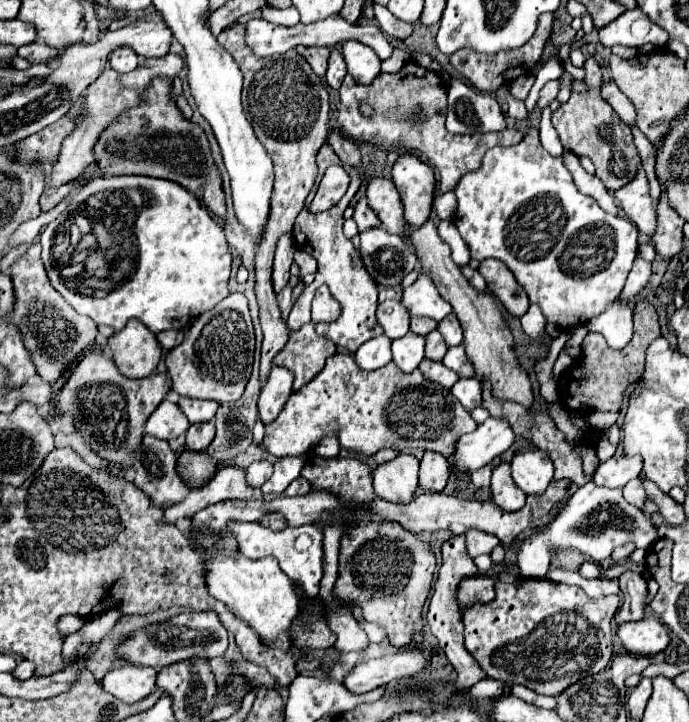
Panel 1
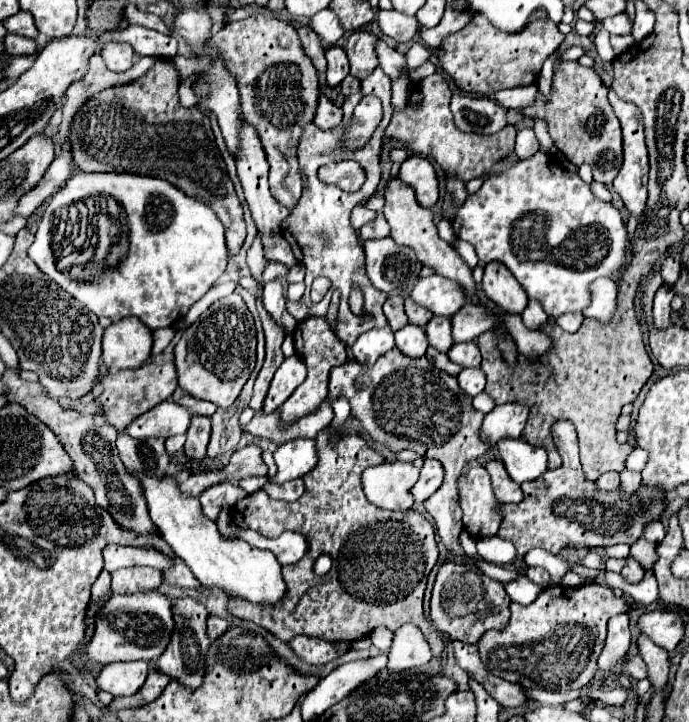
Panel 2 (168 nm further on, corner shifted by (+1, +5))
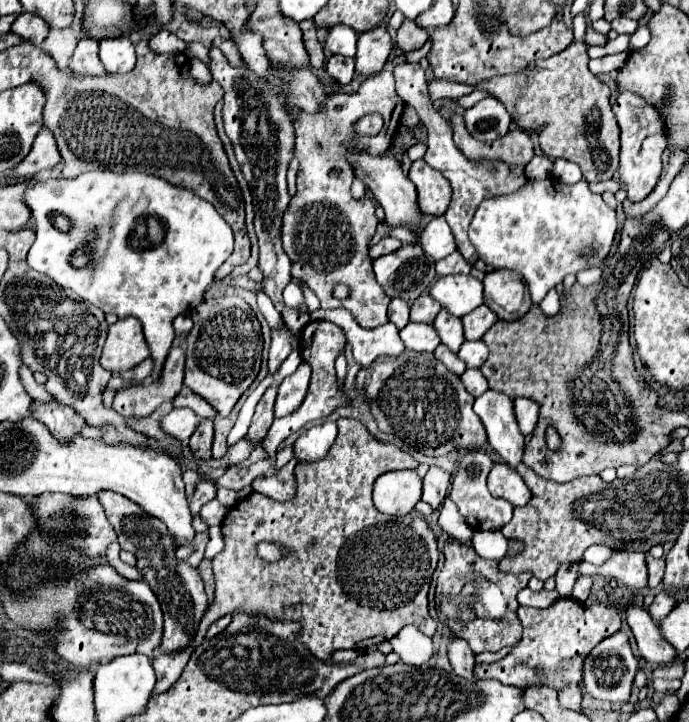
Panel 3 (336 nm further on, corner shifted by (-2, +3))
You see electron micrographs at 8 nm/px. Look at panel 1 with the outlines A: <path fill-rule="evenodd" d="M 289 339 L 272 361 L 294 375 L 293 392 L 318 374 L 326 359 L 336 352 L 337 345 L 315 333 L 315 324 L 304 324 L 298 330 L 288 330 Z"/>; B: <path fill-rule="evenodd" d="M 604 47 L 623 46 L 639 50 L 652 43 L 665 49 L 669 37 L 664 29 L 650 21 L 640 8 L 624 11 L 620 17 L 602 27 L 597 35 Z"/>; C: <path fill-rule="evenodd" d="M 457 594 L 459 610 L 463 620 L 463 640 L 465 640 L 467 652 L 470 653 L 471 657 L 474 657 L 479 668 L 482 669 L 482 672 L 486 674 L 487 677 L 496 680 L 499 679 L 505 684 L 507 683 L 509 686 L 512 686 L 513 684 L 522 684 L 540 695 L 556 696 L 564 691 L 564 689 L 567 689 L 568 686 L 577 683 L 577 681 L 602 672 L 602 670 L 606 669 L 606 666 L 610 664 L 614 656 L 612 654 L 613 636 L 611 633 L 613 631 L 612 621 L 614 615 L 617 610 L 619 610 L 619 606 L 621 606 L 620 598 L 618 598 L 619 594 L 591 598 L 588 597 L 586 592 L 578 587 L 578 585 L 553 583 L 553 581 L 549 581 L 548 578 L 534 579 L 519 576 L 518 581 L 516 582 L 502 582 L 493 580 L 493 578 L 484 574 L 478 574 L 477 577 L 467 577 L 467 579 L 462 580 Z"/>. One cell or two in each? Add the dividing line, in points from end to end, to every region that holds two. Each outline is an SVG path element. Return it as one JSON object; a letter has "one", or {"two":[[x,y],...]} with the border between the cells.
{"A":"one","B":"one","C":{"two":[[495,580],[493,585],[494,595],[489,600],[477,601],[466,605],[460,611]]}}

